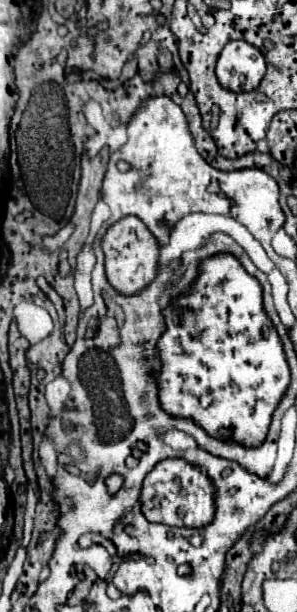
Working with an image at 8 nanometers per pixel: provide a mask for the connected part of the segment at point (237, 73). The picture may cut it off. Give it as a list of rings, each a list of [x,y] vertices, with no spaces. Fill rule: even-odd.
[[[245,40],[225,44],[217,60],[217,80],[231,92],[253,92],[265,76],[263,54]]]

